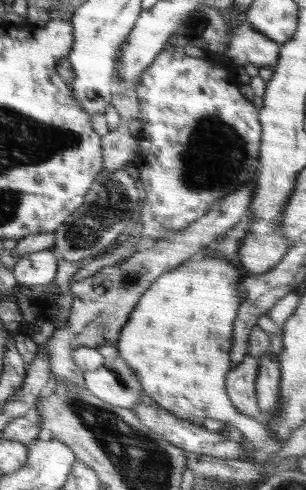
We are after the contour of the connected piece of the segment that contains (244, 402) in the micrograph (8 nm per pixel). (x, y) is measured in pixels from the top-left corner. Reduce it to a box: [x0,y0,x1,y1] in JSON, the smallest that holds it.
[226,355,261,421]

